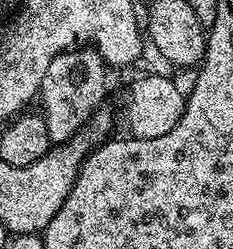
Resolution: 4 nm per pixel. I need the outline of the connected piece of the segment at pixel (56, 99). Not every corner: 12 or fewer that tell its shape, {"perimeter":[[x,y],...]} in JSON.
{"perimeter":[[94,49],[50,61],[38,103],[53,144],[93,122],[109,68]]}

